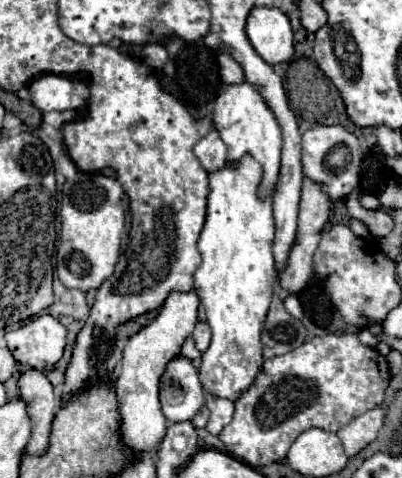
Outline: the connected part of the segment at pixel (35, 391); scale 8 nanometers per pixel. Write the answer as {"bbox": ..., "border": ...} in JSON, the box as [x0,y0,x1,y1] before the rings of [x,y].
{"bbox":[18,370,58,454],"border":[[[26,370],[18,378],[18,396],[26,404],[26,412],[32,420],[32,436],[26,444],[28,454],[44,454],[48,446],[50,426],[58,404],[52,392],[52,384],[40,370]]]}

